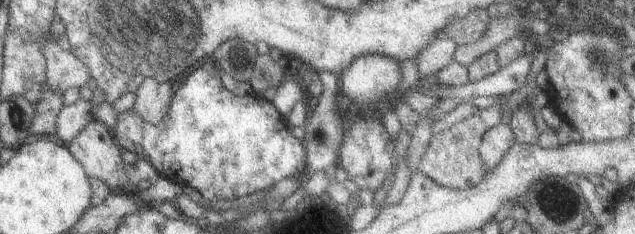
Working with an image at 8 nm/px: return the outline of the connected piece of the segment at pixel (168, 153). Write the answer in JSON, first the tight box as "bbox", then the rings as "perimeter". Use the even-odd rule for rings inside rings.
{"bbox":[112,64,306,204],"perimeter":[[[212,64],[190,70],[186,80],[175,86],[168,112],[158,124],[144,122],[132,109],[118,114],[112,135],[124,150],[150,162],[160,177],[192,186],[212,204],[221,198],[236,201],[260,190],[267,191],[282,179],[304,176],[306,168],[303,142],[292,135],[282,114],[264,96],[253,93],[238,96],[228,91],[222,85],[219,69]]]}

